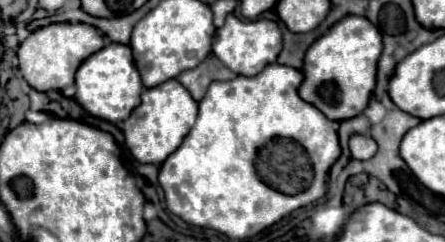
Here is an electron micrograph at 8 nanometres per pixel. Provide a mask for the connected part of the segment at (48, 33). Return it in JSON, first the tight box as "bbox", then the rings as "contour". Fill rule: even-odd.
{"bbox":[18,23,104,91],"contour":[[[54,23],[42,29],[36,29],[20,43],[18,59],[20,71],[28,85],[36,91],[62,91],[68,85],[74,85],[74,73],[86,57],[104,47],[104,37],[98,29],[84,23]]]}

